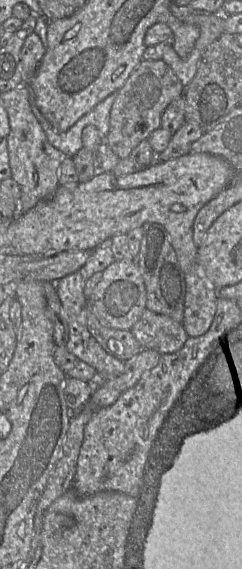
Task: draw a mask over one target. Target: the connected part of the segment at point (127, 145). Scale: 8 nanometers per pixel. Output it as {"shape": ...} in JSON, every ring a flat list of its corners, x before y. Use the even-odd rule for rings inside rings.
{"shape":[[162,59,144,60,134,69,117,92,110,114,110,129,106,143,120,158,129,157,138,144,161,127,161,116,167,106,183,96,184,86,172,68]]}

